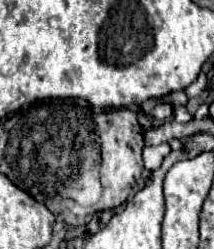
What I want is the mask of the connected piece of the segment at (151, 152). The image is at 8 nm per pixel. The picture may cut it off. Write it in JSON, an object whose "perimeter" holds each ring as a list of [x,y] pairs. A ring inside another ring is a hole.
{"perimeter":[[[159,144],[159,146],[145,146],[143,148],[143,162],[147,170],[155,170],[161,166],[163,158],[171,152],[169,144]]]}

